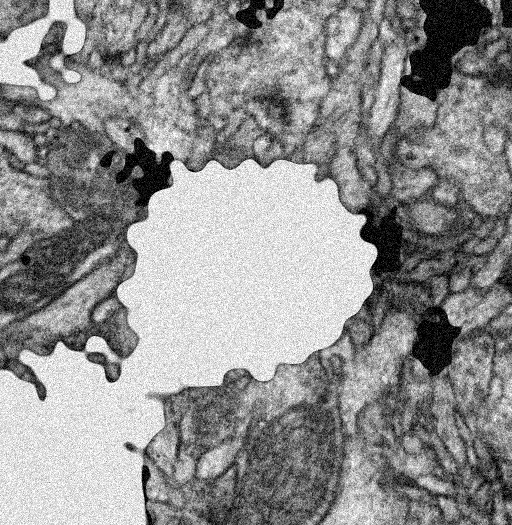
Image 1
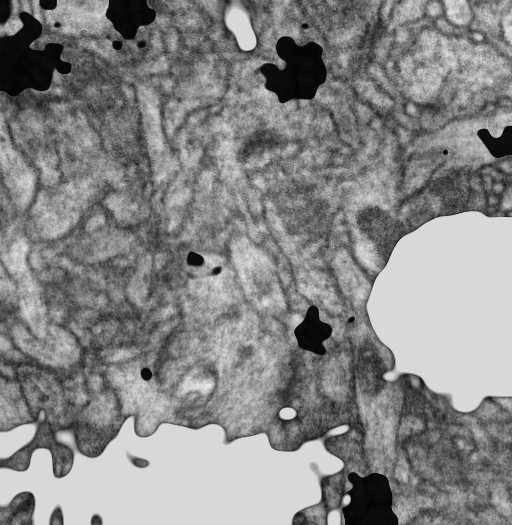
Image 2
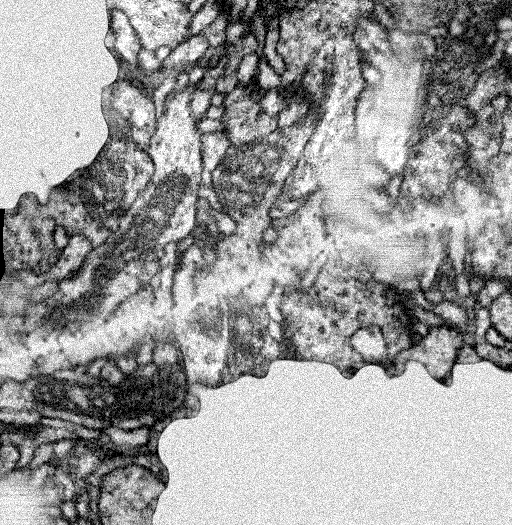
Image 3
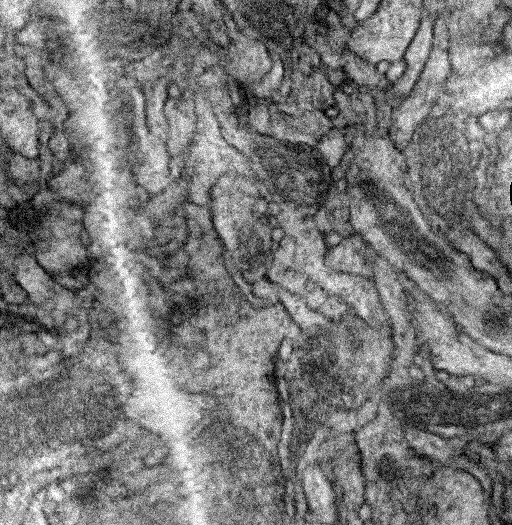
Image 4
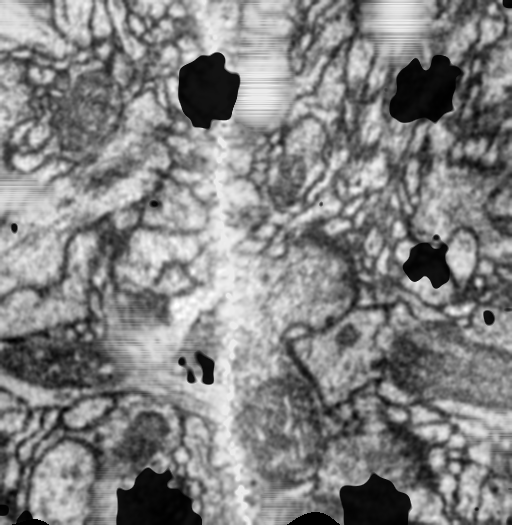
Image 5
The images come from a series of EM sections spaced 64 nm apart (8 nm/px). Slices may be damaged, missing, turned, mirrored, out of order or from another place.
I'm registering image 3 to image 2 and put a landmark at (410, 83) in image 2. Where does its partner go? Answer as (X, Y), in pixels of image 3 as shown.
(168, 27)

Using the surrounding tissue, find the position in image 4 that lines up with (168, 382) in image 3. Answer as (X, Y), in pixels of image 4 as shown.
(409, 398)

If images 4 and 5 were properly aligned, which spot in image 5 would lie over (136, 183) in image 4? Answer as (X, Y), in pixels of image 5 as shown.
(389, 125)

